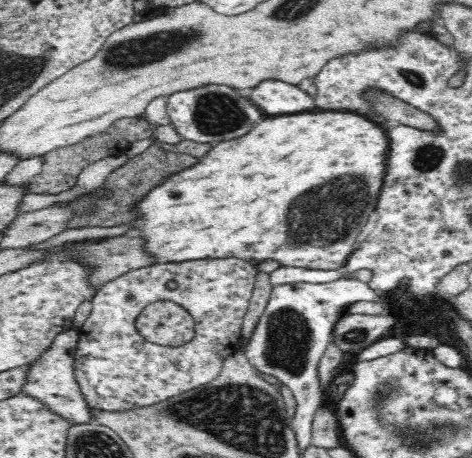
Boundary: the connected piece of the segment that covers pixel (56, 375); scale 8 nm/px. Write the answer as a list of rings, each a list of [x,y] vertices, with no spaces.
[[[70,328],[59,333],[52,345],[41,355],[40,359],[31,367],[27,382],[21,389],[24,393],[39,399],[47,405],[56,415],[61,415],[64,419],[72,419],[78,423],[88,423],[94,421],[92,409],[82,392],[78,382],[74,380],[74,349],[78,345],[79,332],[77,329]]]

